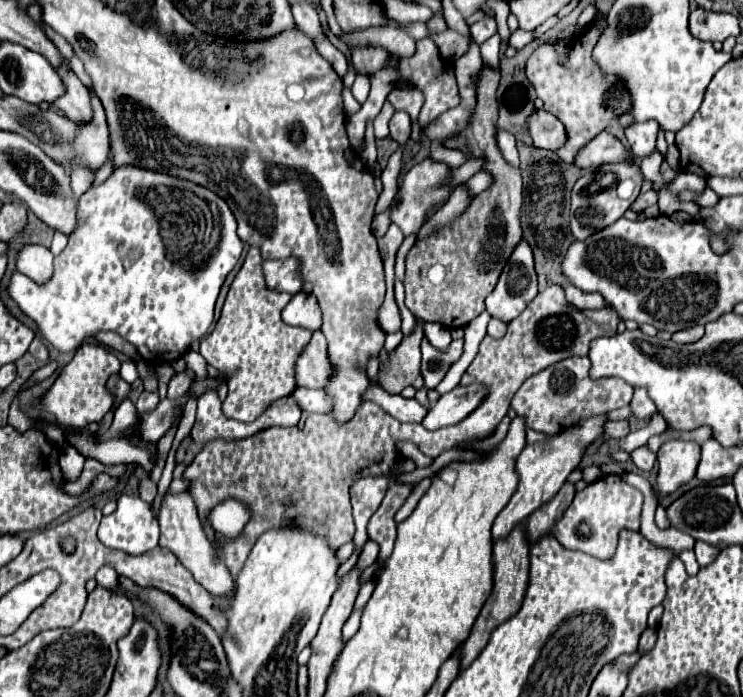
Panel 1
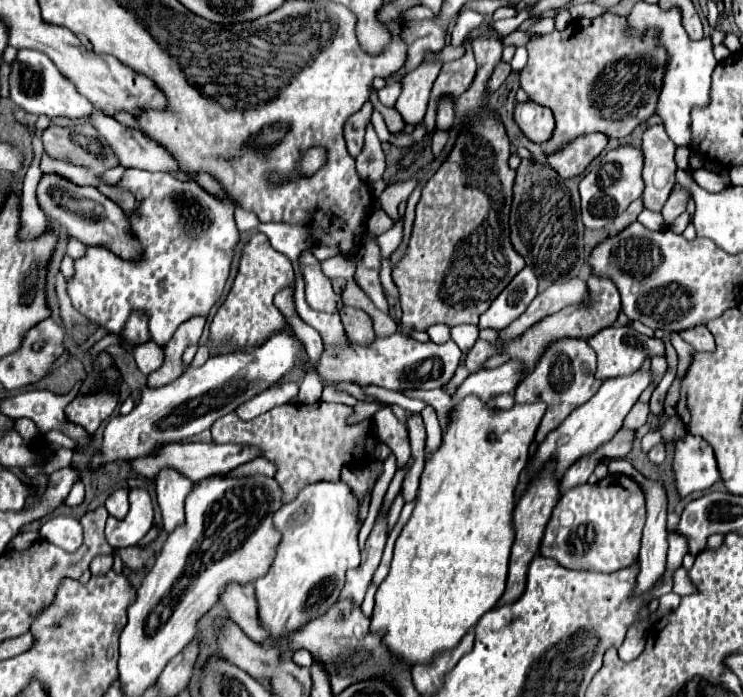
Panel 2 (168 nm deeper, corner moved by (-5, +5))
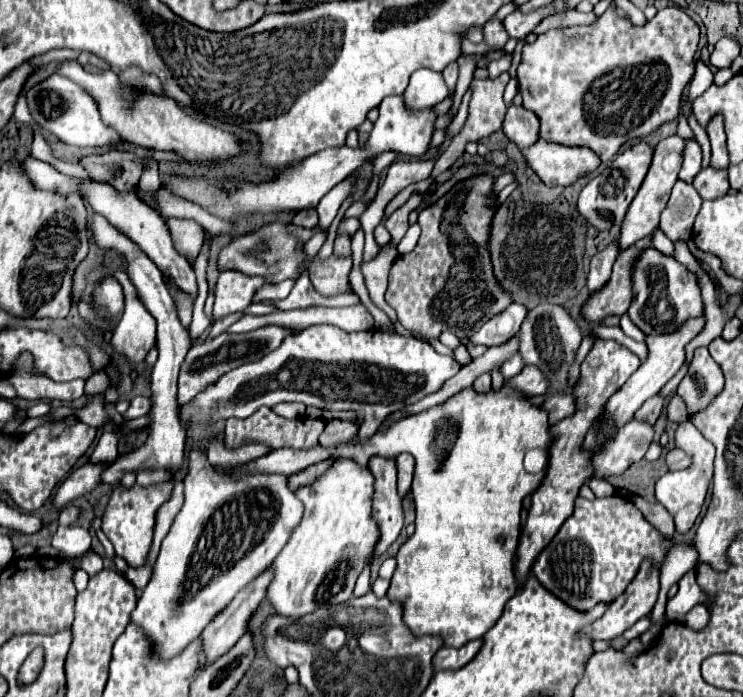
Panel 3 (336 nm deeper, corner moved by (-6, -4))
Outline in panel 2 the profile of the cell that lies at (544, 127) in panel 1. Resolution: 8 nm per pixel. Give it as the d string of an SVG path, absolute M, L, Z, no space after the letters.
M533 101L517 103L513 111L513 119L523 131L523 135L533 143L545 143L555 129L555 119L551 111Z

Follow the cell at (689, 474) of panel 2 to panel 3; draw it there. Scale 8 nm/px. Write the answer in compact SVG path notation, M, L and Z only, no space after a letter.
M680 422L674 434L676 446L680 446L686 454L690 454L692 464L686 470L680 472L666 472L658 482L656 482L656 500L672 514L676 522L676 532L684 534L690 530L694 524L696 516L700 514L700 508L704 504L708 486L712 482L712 462L714 462L714 446L698 432L698 428L692 422Z

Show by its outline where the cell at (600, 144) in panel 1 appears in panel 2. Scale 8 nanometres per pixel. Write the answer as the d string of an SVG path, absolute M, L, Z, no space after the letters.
M601 133L583 135L559 147L559 151L547 153L547 165L555 169L563 179L577 177L583 169L605 149L607 137Z

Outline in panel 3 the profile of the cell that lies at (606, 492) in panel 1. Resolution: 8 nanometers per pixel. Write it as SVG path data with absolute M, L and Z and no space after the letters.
M626 496L586 500L576 498L572 516L562 524L552 542L540 552L532 574L552 594L560 596L574 608L588 610L598 602L612 602L636 576L640 562L652 558L662 562L664 548L658 530Z

